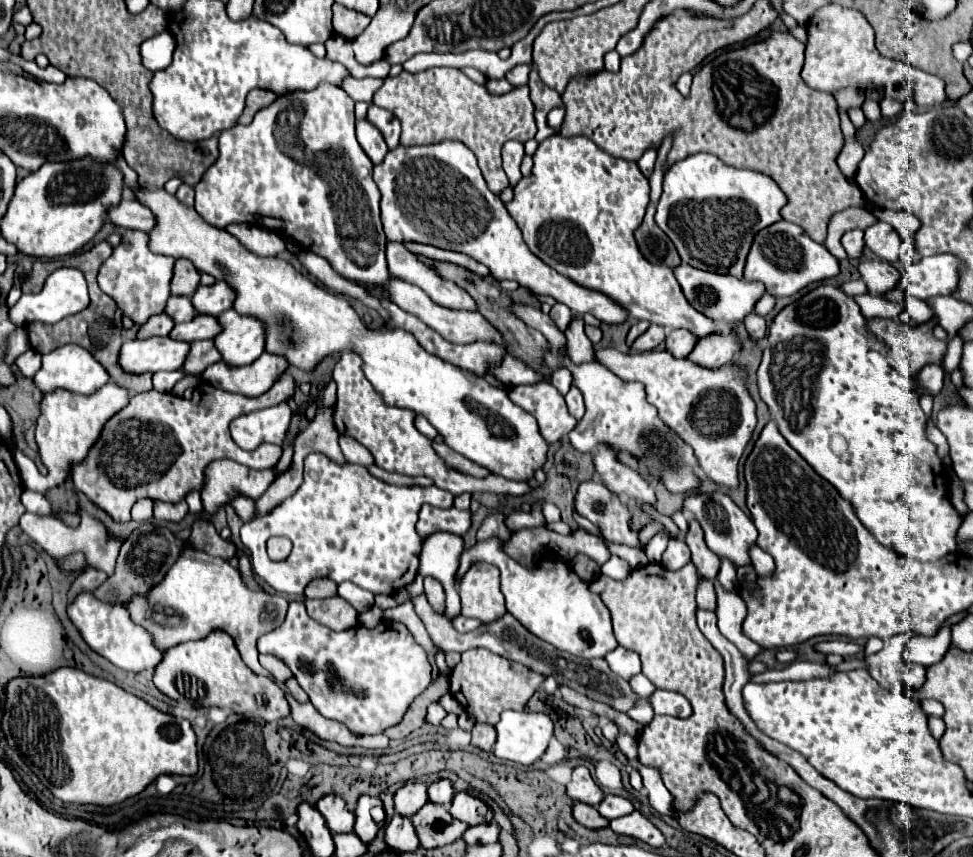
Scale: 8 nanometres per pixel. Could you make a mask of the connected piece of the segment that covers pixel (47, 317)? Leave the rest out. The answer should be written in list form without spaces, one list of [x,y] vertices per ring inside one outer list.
[[[59,268],[47,278],[41,292],[23,294],[19,298],[19,302],[13,308],[9,308],[9,318],[11,318],[11,322],[15,322],[19,326],[25,326],[31,322],[55,324],[55,322],[63,320],[65,316],[81,312],[83,308],[87,308],[87,304],[89,304],[89,294],[87,294],[87,282],[85,282],[83,274],[75,268]]]

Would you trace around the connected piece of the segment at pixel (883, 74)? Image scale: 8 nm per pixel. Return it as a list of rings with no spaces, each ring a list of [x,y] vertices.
[[[835,4],[821,8],[811,18],[807,56],[801,76],[811,88],[823,92],[835,92],[845,86],[889,88],[889,86],[899,86],[903,82],[913,82],[913,100],[917,102],[917,106],[929,108],[947,100],[945,82],[941,78],[931,76],[919,68],[911,68],[901,60],[883,58],[875,48],[873,28],[865,20],[865,16],[857,10],[841,8]]]

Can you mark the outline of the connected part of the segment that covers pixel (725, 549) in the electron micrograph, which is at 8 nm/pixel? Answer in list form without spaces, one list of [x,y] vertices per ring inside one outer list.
[[[713,492],[711,496],[707,494],[689,494],[685,496],[683,508],[693,512],[695,520],[701,524],[703,532],[705,532],[705,542],[707,546],[717,554],[717,556],[725,556],[729,560],[733,560],[737,566],[747,566],[749,564],[749,548],[755,544],[757,540],[757,528],[753,524],[753,520],[723,492]]]

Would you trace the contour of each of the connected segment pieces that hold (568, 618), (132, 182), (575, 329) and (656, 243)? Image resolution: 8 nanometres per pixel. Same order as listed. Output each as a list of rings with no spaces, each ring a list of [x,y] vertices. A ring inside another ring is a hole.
[[[491,536],[463,552],[456,575],[464,576],[473,562],[489,562],[499,568],[507,610],[537,638],[581,658],[601,658],[619,646],[613,636],[611,614],[603,600],[599,600],[599,594],[591,592],[589,582],[583,582],[571,570],[571,564],[555,552],[541,556],[537,568],[527,568],[505,552],[505,540]]]
[[[122,154],[119,155],[117,159],[117,164],[119,165],[124,174],[125,185],[131,189],[136,189],[138,187],[138,176],[136,172],[128,166]]]
[[[573,316],[571,326],[567,326],[565,334],[567,334],[567,352],[571,356],[573,362],[593,362],[593,344],[587,338],[585,330],[583,330],[583,318]]]
[[[651,204],[651,206],[647,208],[647,214],[645,214],[643,224],[641,224],[641,226],[637,228],[637,232],[635,232],[637,246],[639,246],[641,254],[643,254],[651,264],[675,268],[675,266],[681,264],[679,254],[677,254],[673,242],[667,238],[667,234],[655,224],[653,216],[655,216],[655,206]]]

